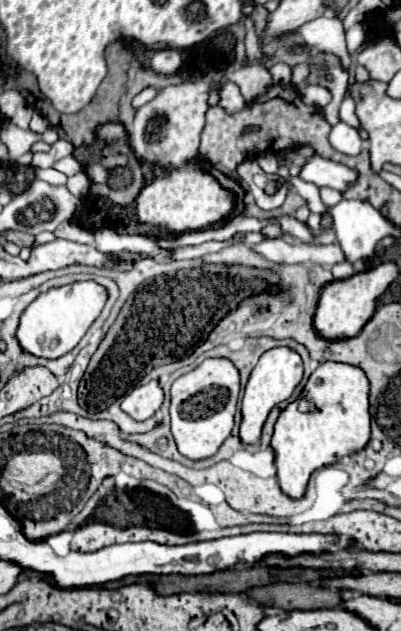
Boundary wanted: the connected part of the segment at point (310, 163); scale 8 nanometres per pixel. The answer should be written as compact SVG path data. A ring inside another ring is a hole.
M315 155L311 159L305 159L305 167L301 169L299 177L303 181L315 183L317 187L331 187L337 191L345 191L357 181L357 175L359 173L347 165Z

